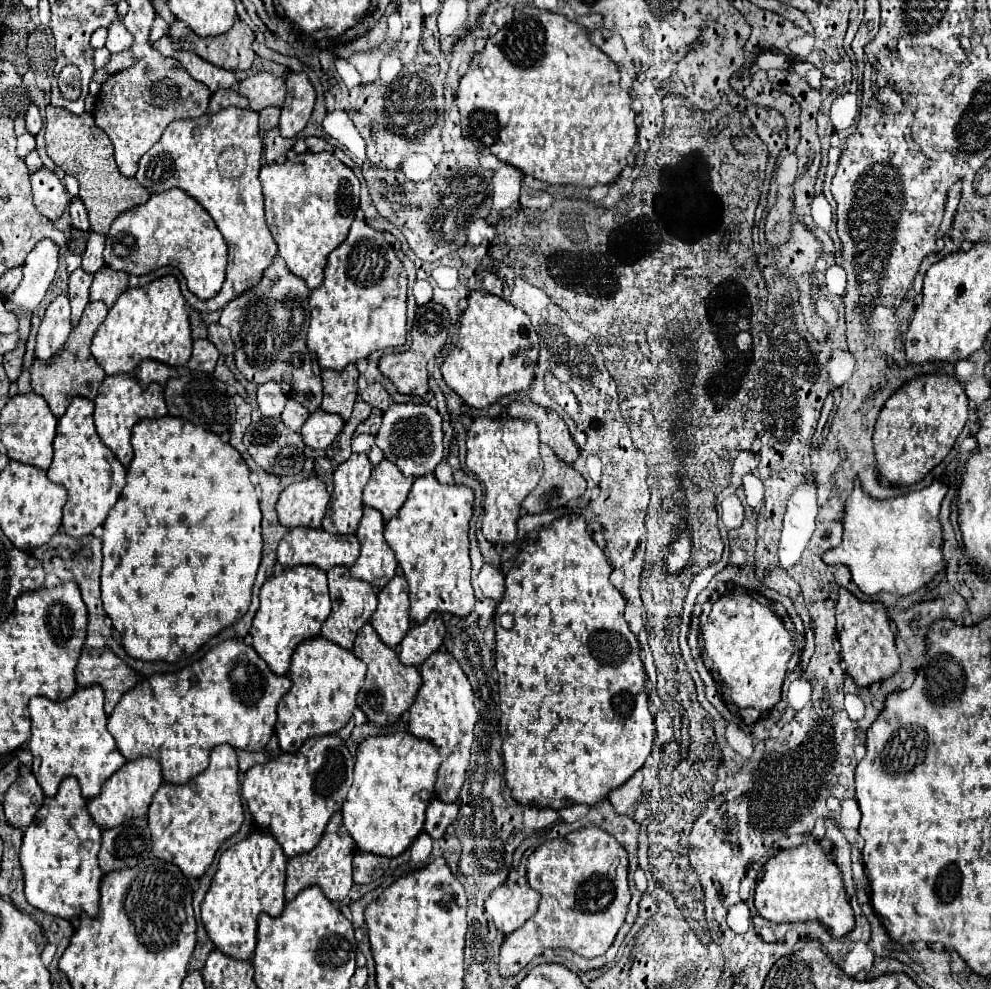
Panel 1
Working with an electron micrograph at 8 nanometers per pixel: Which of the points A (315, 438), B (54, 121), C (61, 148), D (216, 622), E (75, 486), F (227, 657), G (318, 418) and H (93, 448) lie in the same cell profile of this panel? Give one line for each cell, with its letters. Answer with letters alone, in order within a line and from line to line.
A G
B C
D
E H
F

